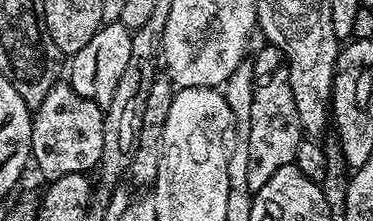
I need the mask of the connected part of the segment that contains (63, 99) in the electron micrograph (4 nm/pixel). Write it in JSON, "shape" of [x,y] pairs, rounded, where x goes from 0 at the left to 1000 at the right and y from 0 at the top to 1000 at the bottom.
{"shape":[[[158,376],[126,412],[126,448],[88,516],[88,588],[83,647],[86,724],[123,783],[123,805],[139,810],[190,792],[193,783],[236,787],[239,765],[257,769],[271,742],[276,701],[276,557],[282,516],[273,480],[244,448],[223,448],[180,376]]]}

